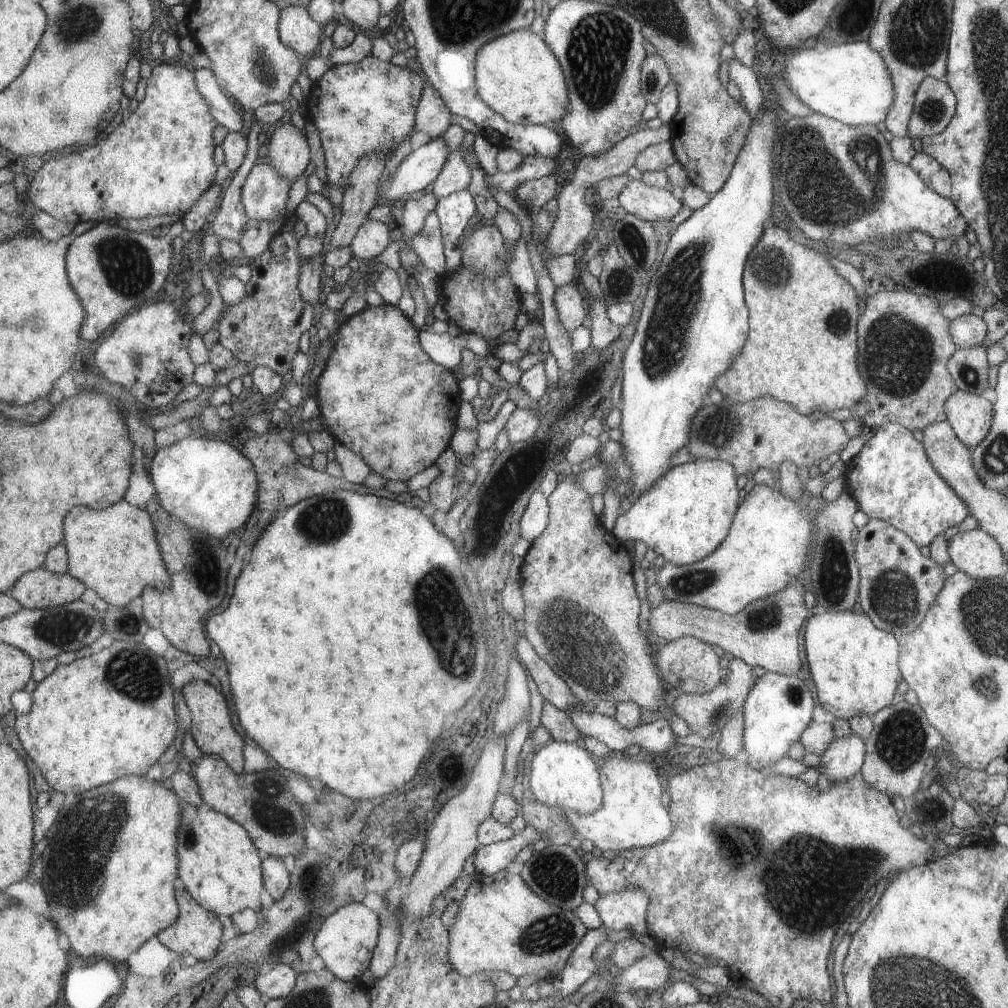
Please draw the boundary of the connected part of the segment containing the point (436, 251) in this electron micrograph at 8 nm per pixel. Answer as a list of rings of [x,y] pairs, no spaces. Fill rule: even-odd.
[[[429,211],[424,217],[421,230],[413,240],[417,258],[426,269],[436,275],[445,274],[440,224],[435,211]]]

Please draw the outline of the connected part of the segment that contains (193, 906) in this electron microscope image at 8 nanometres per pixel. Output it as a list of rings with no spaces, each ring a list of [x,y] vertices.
[[[179,883],[176,885],[175,899],[179,905],[179,916],[175,923],[156,934],[159,942],[180,956],[191,954],[197,961],[212,959],[223,942],[223,924],[219,916],[216,913],[209,912],[208,909],[201,908],[201,905],[193,900],[192,895]]]

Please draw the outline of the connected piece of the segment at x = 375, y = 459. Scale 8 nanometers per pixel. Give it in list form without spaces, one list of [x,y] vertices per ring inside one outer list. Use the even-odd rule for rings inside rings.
[[[382,303],[378,306],[365,306],[363,310],[358,311],[353,316],[346,317],[337,330],[338,339],[334,344],[331,354],[325,361],[323,372],[316,378],[315,398],[320,411],[319,417],[326,426],[326,431],[333,440],[344,444],[351,452],[358,454],[370,470],[379,474],[386,480],[401,480],[407,482],[415,473],[427,468],[433,464],[433,460],[440,456],[445,450],[453,430],[455,430],[455,414],[459,408],[459,396],[457,396],[457,382],[453,380],[451,372],[444,366],[433,362],[425,354],[418,341],[418,332],[411,324],[411,321],[405,317],[396,306]]]

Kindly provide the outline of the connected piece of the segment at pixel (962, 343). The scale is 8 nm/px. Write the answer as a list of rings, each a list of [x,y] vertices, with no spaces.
[[[967,313],[951,320],[950,336],[957,347],[971,348],[981,345],[985,338],[985,322],[981,317]]]

